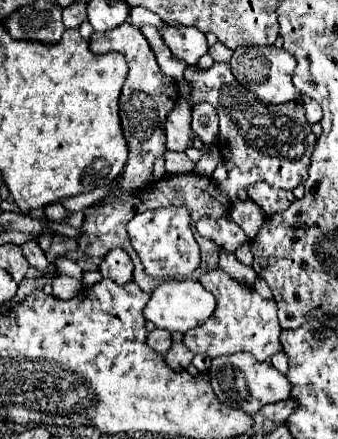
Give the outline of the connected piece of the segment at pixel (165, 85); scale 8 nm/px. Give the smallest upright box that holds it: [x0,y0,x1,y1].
[89,22,179,198]

